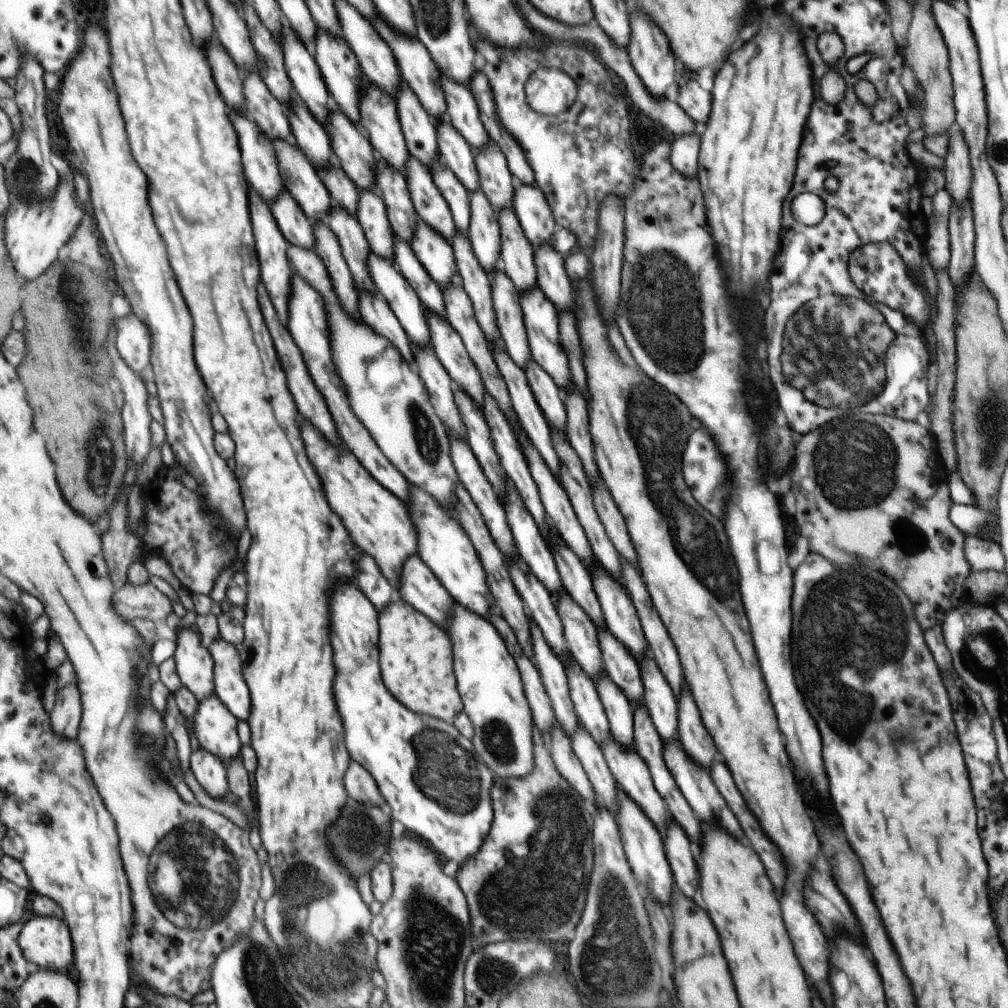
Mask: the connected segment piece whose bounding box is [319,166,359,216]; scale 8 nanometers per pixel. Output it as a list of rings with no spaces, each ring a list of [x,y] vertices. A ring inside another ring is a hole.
[[[341,167],[319,170],[326,187],[335,200],[335,207],[343,207],[356,216],[359,204],[358,186]]]

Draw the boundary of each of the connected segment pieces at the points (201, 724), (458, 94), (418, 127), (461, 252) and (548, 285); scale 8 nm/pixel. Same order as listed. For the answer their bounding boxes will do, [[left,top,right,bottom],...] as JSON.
[[190,695,243,764],[440,74,489,150],[394,80,437,168],[450,230,500,344],[534,242,574,314]]

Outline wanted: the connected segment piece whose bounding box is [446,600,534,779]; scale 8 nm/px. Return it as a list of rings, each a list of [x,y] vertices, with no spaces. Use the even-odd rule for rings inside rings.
[[[453,600],[453,616],[446,624],[447,632],[451,632],[451,640],[455,640],[455,670],[459,676],[459,696],[463,696],[463,712],[473,724],[473,748],[481,756],[483,764],[496,777],[521,778],[529,774],[534,766],[533,712],[526,701],[520,674],[513,657],[507,652],[503,639],[495,627],[478,613],[474,613],[462,604]]]

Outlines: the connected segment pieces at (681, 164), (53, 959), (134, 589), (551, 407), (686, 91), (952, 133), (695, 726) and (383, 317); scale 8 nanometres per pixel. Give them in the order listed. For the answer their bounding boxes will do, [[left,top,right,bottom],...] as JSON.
[[670,132,700,179],[20,915,74,970],[115,582,173,620],[522,359,566,434],[676,80,711,122],[944,125,972,205],[676,688,715,768],[359,291,413,364]]

